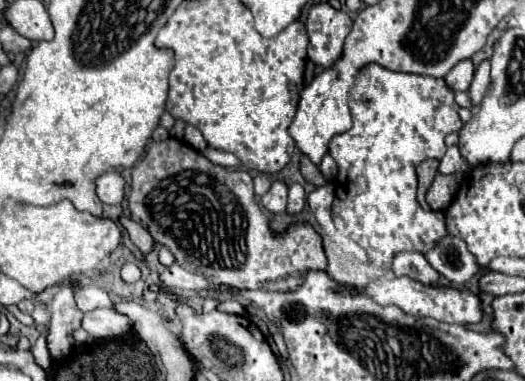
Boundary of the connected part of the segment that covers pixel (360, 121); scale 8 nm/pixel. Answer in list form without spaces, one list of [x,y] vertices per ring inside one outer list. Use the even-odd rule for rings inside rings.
[[[377,64],[365,66],[357,78],[349,96],[349,108],[353,114],[353,128],[349,132],[337,134],[329,142],[329,154],[339,166],[335,178],[335,200],[331,206],[331,216],[335,228],[347,232],[355,242],[365,248],[369,260],[375,266],[391,268],[395,254],[405,250],[427,252],[435,240],[441,240],[445,230],[445,214],[435,210],[423,210],[417,202],[417,174],[415,168],[425,158],[443,158],[447,146],[445,136],[457,132],[463,122],[459,118],[459,106],[453,100],[453,90],[445,84],[443,78],[403,74],[381,68]]]

